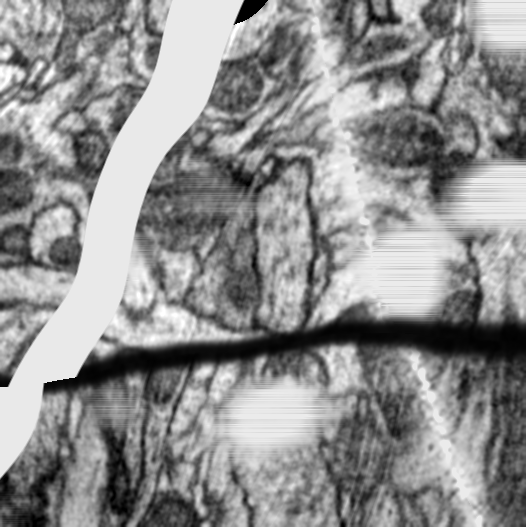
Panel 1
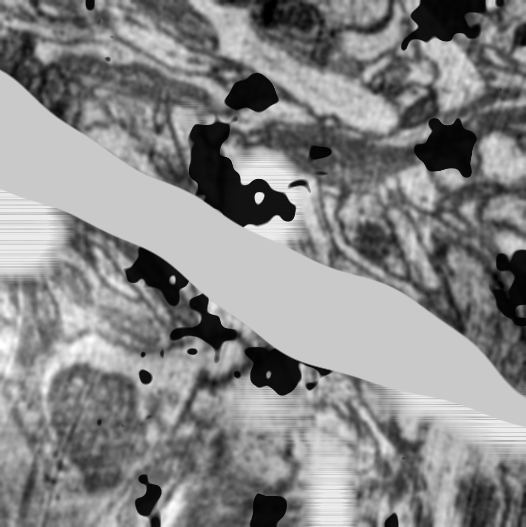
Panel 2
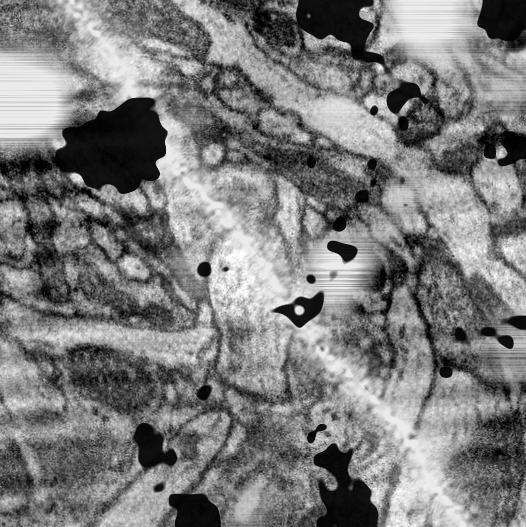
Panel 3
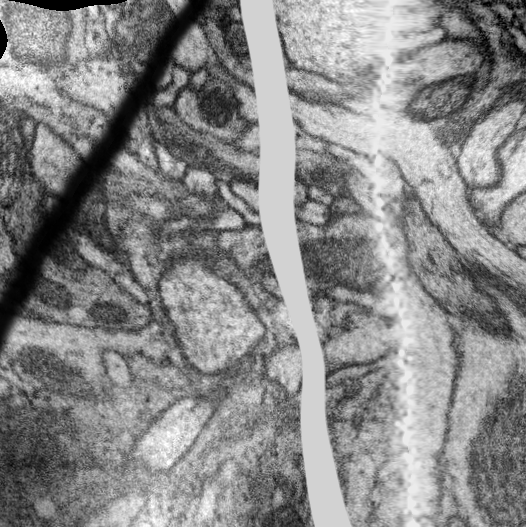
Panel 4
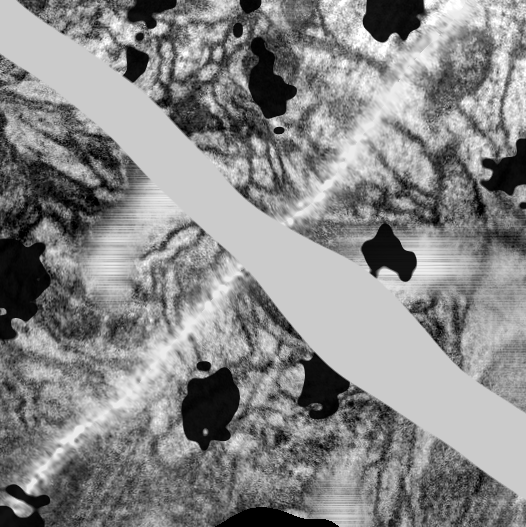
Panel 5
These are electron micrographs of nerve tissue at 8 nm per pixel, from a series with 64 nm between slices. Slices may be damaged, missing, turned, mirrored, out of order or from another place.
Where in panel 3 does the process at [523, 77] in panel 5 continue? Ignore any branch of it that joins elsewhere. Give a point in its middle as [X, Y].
[495, 177]

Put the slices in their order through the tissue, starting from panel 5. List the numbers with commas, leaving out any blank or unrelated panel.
5, 4, 3, 2, 1

